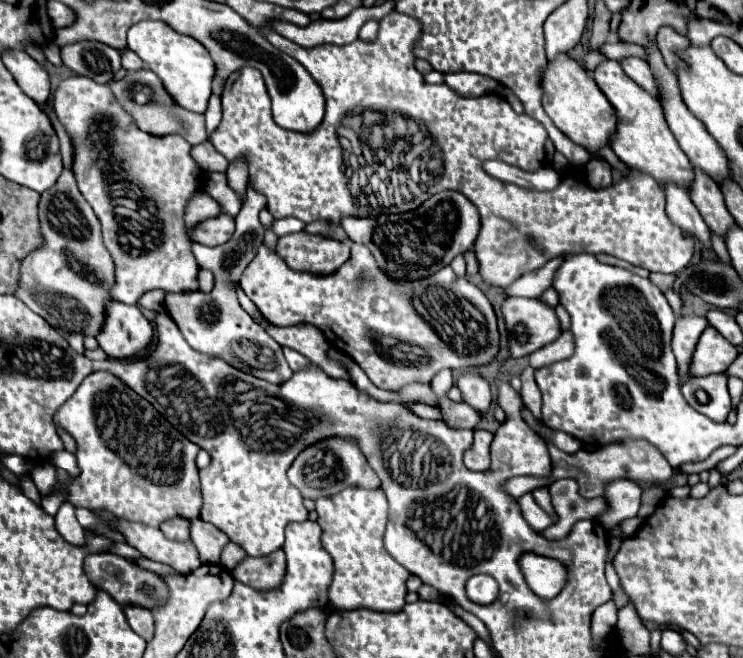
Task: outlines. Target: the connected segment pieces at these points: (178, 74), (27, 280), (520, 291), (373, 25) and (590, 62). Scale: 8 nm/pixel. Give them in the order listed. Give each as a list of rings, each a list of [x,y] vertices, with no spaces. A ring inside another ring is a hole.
[[[150,20],[133,25],[127,34],[127,42],[129,48],[137,52],[143,58],[143,62],[161,78],[165,90],[181,108],[205,114],[211,96],[211,80],[215,74],[215,64],[195,38],[175,32],[165,22]]]
[[[47,104],[41,106],[61,140],[61,154],[65,164],[65,174],[57,180],[49,192],[41,194],[39,200],[39,220],[41,220],[41,238],[43,244],[31,250],[21,260],[21,276],[17,282],[15,296],[29,306],[33,312],[43,316],[57,332],[63,332],[67,342],[83,354],[83,338],[85,334],[95,336],[103,324],[103,304],[109,296],[109,288],[113,284],[113,262],[109,258],[107,248],[101,240],[101,226],[81,196],[75,176],[69,172],[73,170],[73,142],[71,136],[65,132],[63,124],[55,116],[55,110]]]
[[[553,258],[549,260],[545,266],[527,272],[525,276],[521,276],[519,280],[515,280],[513,284],[509,284],[507,288],[503,288],[505,296],[521,296],[521,298],[539,298],[539,294],[543,294],[553,278],[553,272],[557,270],[557,266],[561,266],[561,258]]]
[[[367,20],[367,22],[361,26],[359,38],[361,38],[361,40],[375,40],[375,36],[377,36],[377,28],[379,28],[377,20]]]
[[[587,52],[585,58],[583,58],[583,62],[585,62],[585,70],[587,70],[587,72],[593,72],[603,60],[605,60],[603,54],[599,54],[599,52]]]

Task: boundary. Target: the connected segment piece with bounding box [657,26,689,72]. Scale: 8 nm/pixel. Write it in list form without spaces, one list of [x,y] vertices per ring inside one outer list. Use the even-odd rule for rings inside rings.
[[[663,26],[659,28],[657,32],[657,48],[661,50],[663,58],[665,58],[665,64],[675,72],[677,66],[683,66],[681,60],[677,58],[675,50],[681,50],[681,48],[687,48],[689,46],[689,38],[679,34],[675,28],[671,26]]]

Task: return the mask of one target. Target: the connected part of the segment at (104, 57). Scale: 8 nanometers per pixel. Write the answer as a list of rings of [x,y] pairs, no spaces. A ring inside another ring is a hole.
[[[95,40],[75,42],[61,48],[61,60],[79,76],[107,84],[121,70],[121,52]]]

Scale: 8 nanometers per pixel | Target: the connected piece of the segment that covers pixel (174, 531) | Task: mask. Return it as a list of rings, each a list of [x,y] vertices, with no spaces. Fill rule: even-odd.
[[[171,518],[161,524],[161,532],[171,540],[187,540],[189,538],[189,522],[185,518]]]

